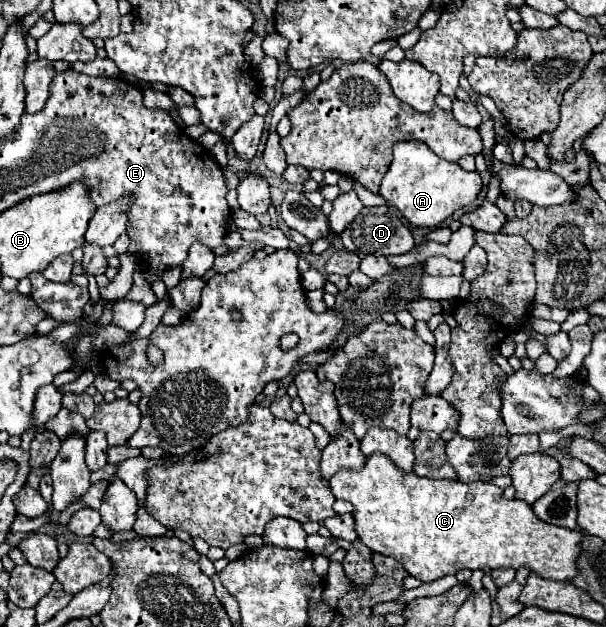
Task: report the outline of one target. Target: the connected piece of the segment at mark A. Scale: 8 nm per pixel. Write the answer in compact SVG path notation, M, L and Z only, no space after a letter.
M414 140L398 142L394 146L392 164L380 184L380 196L386 200L386 204L398 208L410 224L428 228L438 226L456 210L466 208L480 190L482 180L478 172L466 172L458 164L438 158L426 144Z

